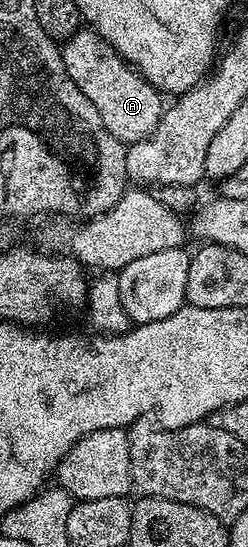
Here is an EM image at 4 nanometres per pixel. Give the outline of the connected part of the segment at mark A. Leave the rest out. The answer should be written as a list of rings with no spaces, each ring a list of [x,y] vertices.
[[[80,29],[62,44],[65,73],[93,101],[93,109],[101,113],[101,121],[117,141],[130,145],[148,139],[157,129],[165,110],[164,96],[130,63],[126,63],[96,31]]]

